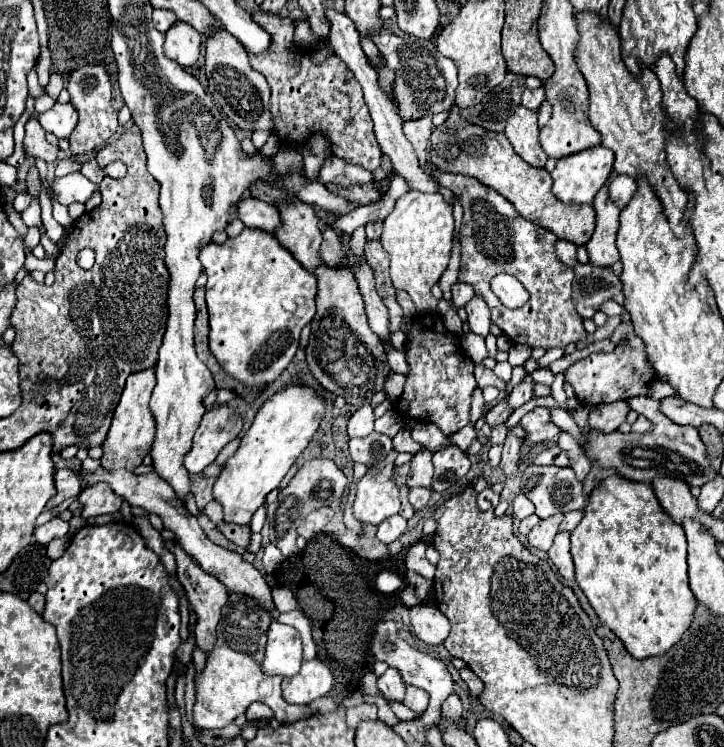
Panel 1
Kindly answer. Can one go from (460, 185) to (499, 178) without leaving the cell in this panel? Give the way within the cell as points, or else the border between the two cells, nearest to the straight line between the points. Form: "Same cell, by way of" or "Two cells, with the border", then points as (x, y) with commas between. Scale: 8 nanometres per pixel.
Two cells, with the border (432, 170), (438, 169), (450, 174), (474, 177), (476, 180), (480, 180), (484, 186), (499, 192), (520, 212)

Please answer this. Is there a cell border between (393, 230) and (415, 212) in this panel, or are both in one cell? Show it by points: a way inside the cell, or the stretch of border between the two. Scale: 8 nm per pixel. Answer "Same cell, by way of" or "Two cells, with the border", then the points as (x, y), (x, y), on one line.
Same cell, by way of (402, 221)

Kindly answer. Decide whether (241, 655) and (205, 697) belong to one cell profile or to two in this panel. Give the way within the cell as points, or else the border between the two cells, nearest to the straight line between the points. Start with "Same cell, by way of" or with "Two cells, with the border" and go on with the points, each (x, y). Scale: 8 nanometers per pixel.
Same cell, by way of (210, 697)

